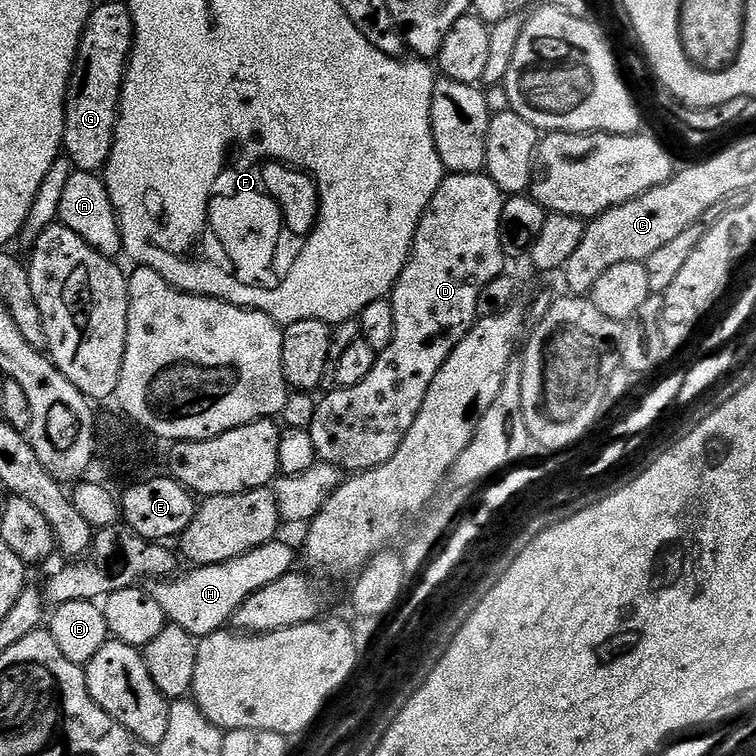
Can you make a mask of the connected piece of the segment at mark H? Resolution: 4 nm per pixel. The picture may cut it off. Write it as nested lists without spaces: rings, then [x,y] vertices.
[[[277,538],[270,541],[266,546],[258,546],[250,550],[250,554],[242,554],[238,558],[230,558],[230,562],[222,562],[214,566],[192,566],[188,573],[177,574],[163,580],[155,581],[151,585],[150,591],[154,602],[162,606],[162,614],[169,624],[176,624],[182,630],[186,630],[192,636],[203,638],[215,632],[227,629],[232,622],[232,616],[250,598],[250,594],[258,594],[262,586],[270,586],[270,582],[278,582],[287,572],[293,571],[296,556],[292,553],[292,548],[288,544],[283,544],[283,539]]]

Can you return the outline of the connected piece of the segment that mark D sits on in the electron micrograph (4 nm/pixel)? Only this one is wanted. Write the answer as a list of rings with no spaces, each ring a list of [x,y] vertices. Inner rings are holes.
[[[487,174],[445,175],[430,206],[426,206],[422,214],[410,258],[390,293],[394,306],[394,342],[377,355],[374,370],[370,370],[369,376],[362,378],[358,386],[329,391],[325,400],[321,399],[316,405],[313,422],[307,431],[312,435],[314,450],[321,461],[343,469],[345,473],[355,474],[382,466],[394,458],[398,446],[402,446],[402,438],[406,438],[410,426],[414,426],[422,402],[426,402],[426,390],[430,390],[434,374],[442,370],[454,346],[466,338],[476,323],[478,298],[486,282],[494,282],[494,278],[505,271],[506,257],[500,237],[505,199],[505,193]]]

